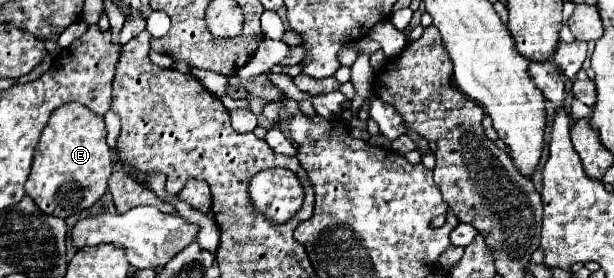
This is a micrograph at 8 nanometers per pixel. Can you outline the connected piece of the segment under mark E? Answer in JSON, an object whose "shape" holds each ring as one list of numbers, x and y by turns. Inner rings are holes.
{"shape":[[70,102,56,108,42,130,34,152,32,172,26,180,26,194,42,212,68,218,102,198,112,168,114,164,106,144,104,118,86,110,80,102]]}

